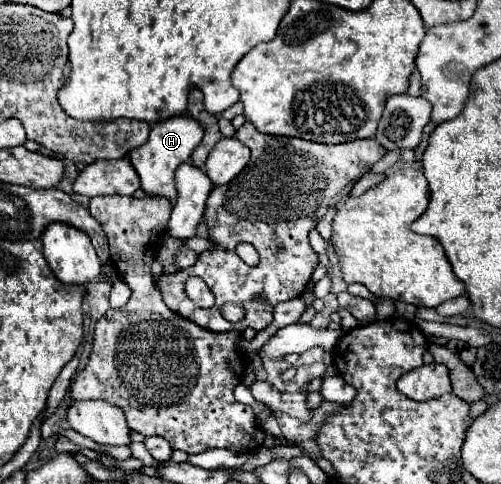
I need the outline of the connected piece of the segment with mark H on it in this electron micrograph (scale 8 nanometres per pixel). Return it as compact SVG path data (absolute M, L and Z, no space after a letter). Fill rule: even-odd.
M174 115L170 119L154 123L148 141L130 153L130 161L136 173L140 175L142 189L148 195L168 197L170 201L174 201L176 199L174 171L180 163L190 159L190 153L196 149L198 141L202 141L202 125L198 125L198 121L194 121L188 115Z

